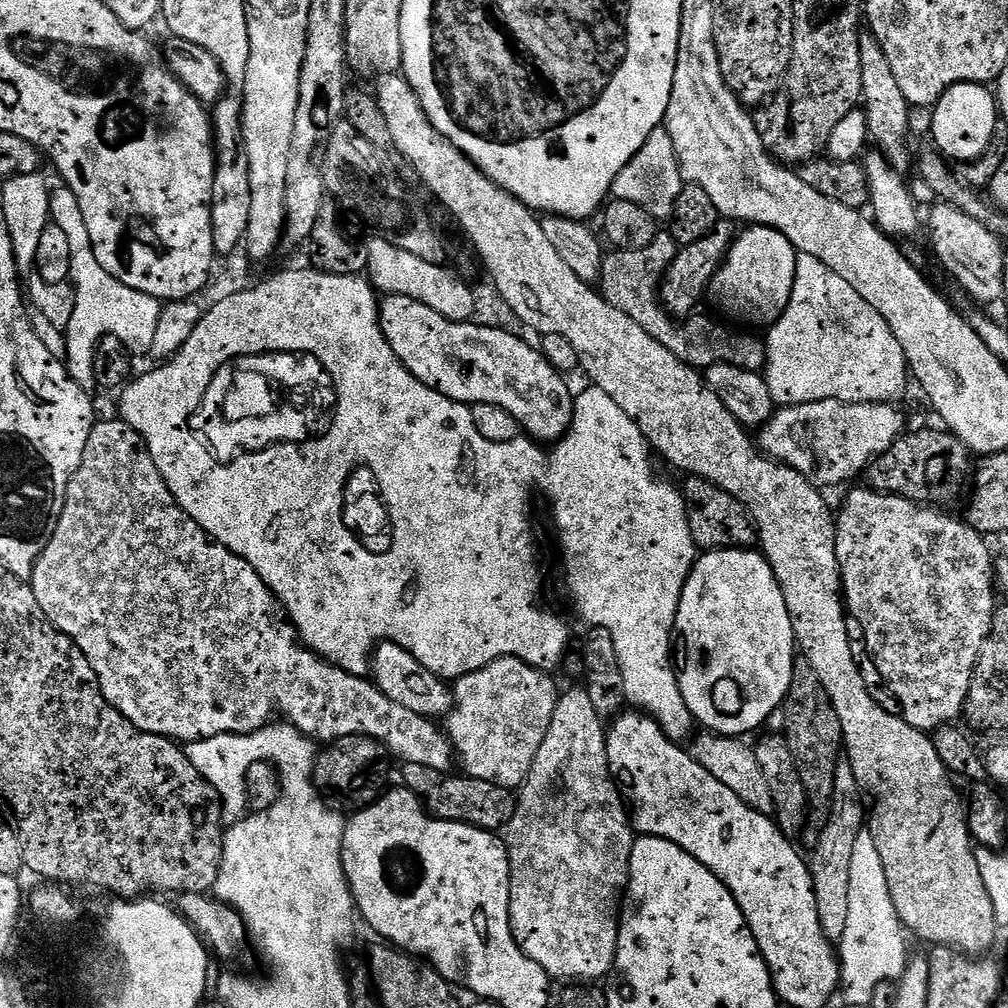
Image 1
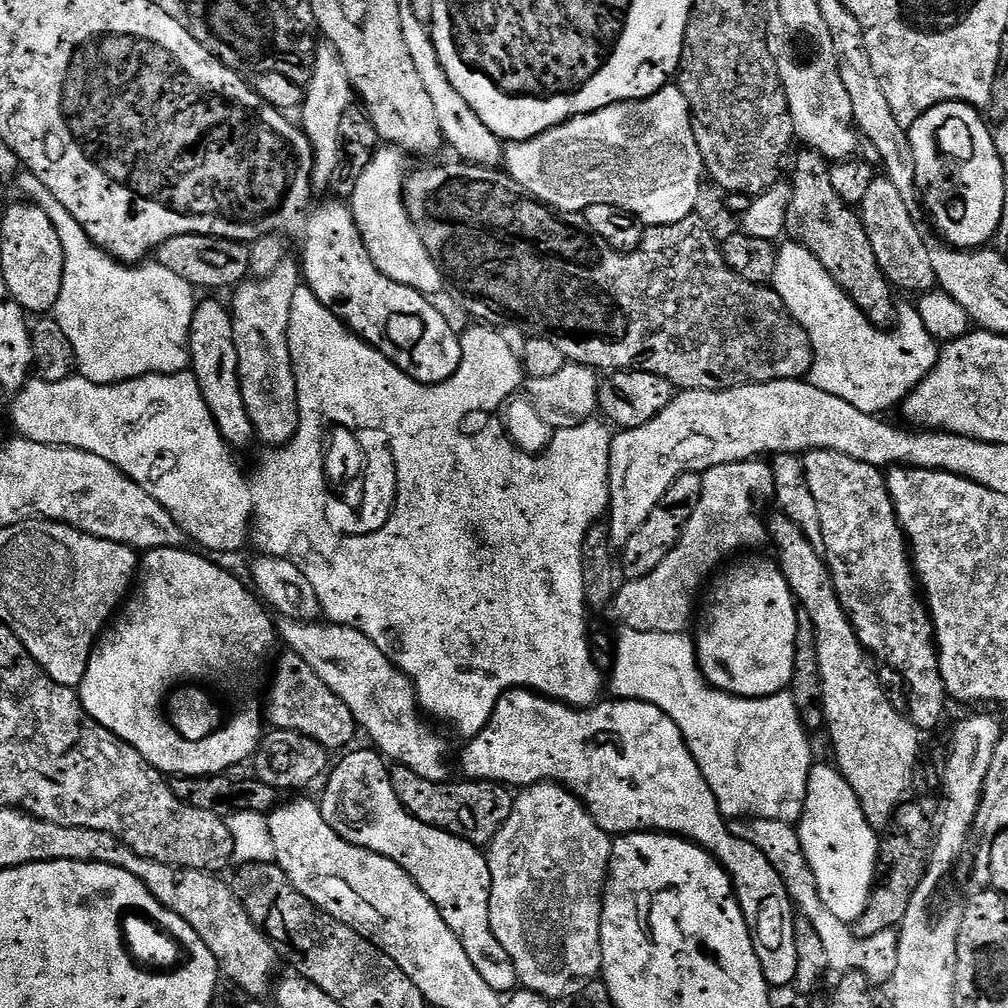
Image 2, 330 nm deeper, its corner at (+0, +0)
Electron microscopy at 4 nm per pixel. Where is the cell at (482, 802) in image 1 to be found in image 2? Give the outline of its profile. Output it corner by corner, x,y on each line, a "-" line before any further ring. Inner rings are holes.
396,764
389,771
390,786
394,786
394,794
398,794
398,802
414,818
431,828
440,828
444,832
454,834
466,842
477,846
487,846
502,830
506,818
510,818
510,810
514,799
513,793
503,784
496,784
493,780
461,779
461,784
453,782
430,782
414,770

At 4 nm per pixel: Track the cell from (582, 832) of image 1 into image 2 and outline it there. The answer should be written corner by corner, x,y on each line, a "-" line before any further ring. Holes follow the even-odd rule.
545,782
543,784
529,784
521,787
515,793
510,818
498,830
498,834
487,845
486,855
490,866
490,926
494,930
494,938
502,942
502,950
510,954
510,962
514,962
519,983
529,992
537,992
549,998
560,998
573,987
575,980
588,982
601,975
602,966
602,906
604,905
604,883
608,880
608,867
612,857
613,837
588,813
588,808
580,799
560,784

